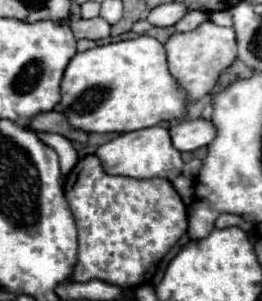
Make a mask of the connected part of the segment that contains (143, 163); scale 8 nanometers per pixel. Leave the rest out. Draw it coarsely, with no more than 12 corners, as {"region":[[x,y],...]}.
{"region":[[162,126],[120,134],[96,150],[106,174],[166,178],[182,172]]}

